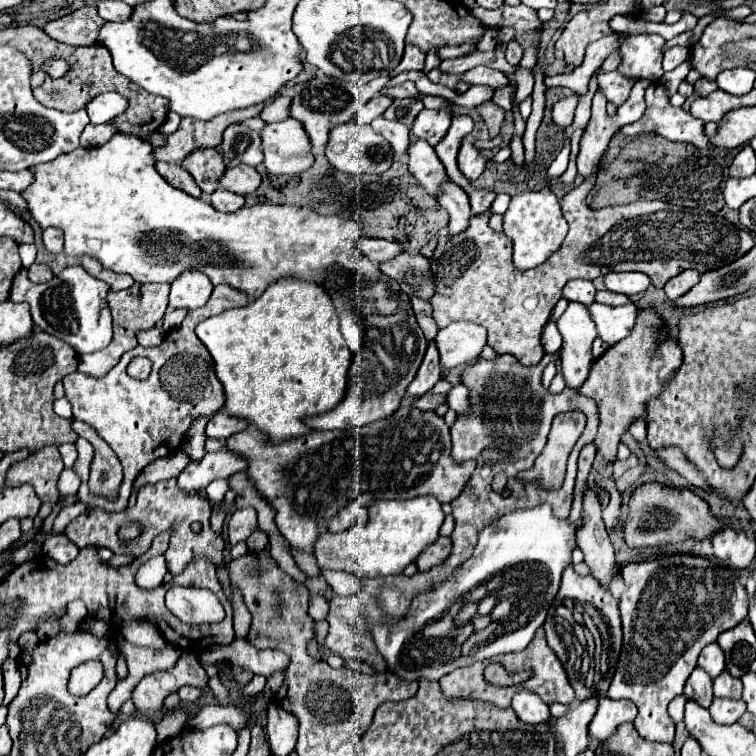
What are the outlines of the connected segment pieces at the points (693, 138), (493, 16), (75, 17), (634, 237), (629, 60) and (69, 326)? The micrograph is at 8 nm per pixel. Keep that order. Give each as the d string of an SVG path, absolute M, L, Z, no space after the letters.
M652 82L646 88L646 112L644 116L628 126L622 126L620 132L626 136L654 132L668 140L690 142L696 148L708 148L710 140L704 136L704 122L694 118L684 108L674 108L670 104L668 90L660 82Z
M474 3L471 6L471 12L488 26L498 26L498 28L512 26L516 30L516 40L524 48L524 56L522 56L518 66L530 70L536 64L538 52L532 46L532 38L538 38L536 30L542 26L536 10L532 10L530 6L524 6L524 4L517 6L503 4L496 10L487 10Z
M82 6L76 12L52 20L44 26L44 32L64 44L70 46L92 46L96 44L96 36L104 20L98 16L94 6Z
M596 175L586 178L580 186L574 188L572 192L568 192L564 198L560 198L562 214L564 214L570 230L568 230L560 250L556 250L556 254L552 254L552 258L548 258L548 262L544 262L532 270L526 270L526 272L516 270L516 266L512 262L512 240L502 232L494 232L488 226L488 216L480 214L480 216L470 218L468 230L440 242L436 246L430 262L428 262L428 258L424 258L420 254L400 252L400 254L396 254L396 258L382 262L380 272L394 278L400 284L402 292L418 296L422 300L430 300L438 328L446 328L450 322L456 322L456 320L478 322L488 330L488 346L492 350L496 350L498 354L504 354L504 352L512 354L524 366L534 366L544 356L544 348L540 342L542 328L550 320L550 314L552 314L556 302L562 298L562 288L568 280L572 280L572 278L594 280L608 272L636 270L636 272L648 274L656 288L664 288L664 284L670 278L674 278L676 274L680 274L688 268L698 270L698 272L716 270L720 266L726 266L728 262L734 262L736 258L744 256L748 250L754 248L752 236L746 230L740 230L734 224L730 224L726 218L720 218L720 216L714 216L708 212L692 214L688 210L678 210L660 200L654 200L654 202L638 200L638 202L632 202L626 206L604 206L600 210L592 210L586 206L584 198L595 182Z
M639 34L628 36L622 42L620 53L622 55L622 64L620 64L620 72L632 76L632 78L662 78L664 70L662 70L662 52L660 46L664 44L664 40L657 34Z
M74 264L62 270L60 276L46 284L32 284L26 278L26 270L20 270L14 278L10 300L28 302L32 308L32 320L44 332L68 342L79 355L88 354L108 346L112 340L112 316L108 310L106 294L108 284L92 278L82 266Z

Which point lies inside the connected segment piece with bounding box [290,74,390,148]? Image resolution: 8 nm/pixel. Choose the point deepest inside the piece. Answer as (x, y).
(324, 102)

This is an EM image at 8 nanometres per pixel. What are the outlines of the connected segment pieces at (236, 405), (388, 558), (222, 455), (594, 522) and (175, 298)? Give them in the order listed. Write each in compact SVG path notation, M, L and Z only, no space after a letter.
M280 278L252 304L206 318L196 326L196 334L214 358L216 376L226 392L224 408L228 414L250 420L256 428L266 432L272 442L306 434L308 428L300 420L304 416L318 416L332 410L346 394L352 350L340 332L338 314L330 296L316 282Z
M420 496L412 500L384 500L368 506L368 522L364 526L352 526L344 532L324 532L314 542L314 554L322 570L346 570L358 578L400 574L418 554L438 538L438 530L444 522L440 502L432 496Z
M222 450L222 452L210 452L206 454L200 464L190 462L182 474L178 476L178 486L184 492L198 492L204 490L212 480L218 478L230 478L232 474L246 470L248 460L244 456L238 456L236 452Z
M592 490L584 492L582 516L586 518L586 524L578 530L578 548L584 552L584 562L588 564L590 574L608 590L614 576L616 558L610 536L602 522L600 500Z
M184 270L174 282L170 290L170 308L198 308L204 306L212 294L210 278L200 270Z

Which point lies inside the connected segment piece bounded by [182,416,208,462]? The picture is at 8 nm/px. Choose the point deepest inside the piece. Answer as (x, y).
(194, 444)

